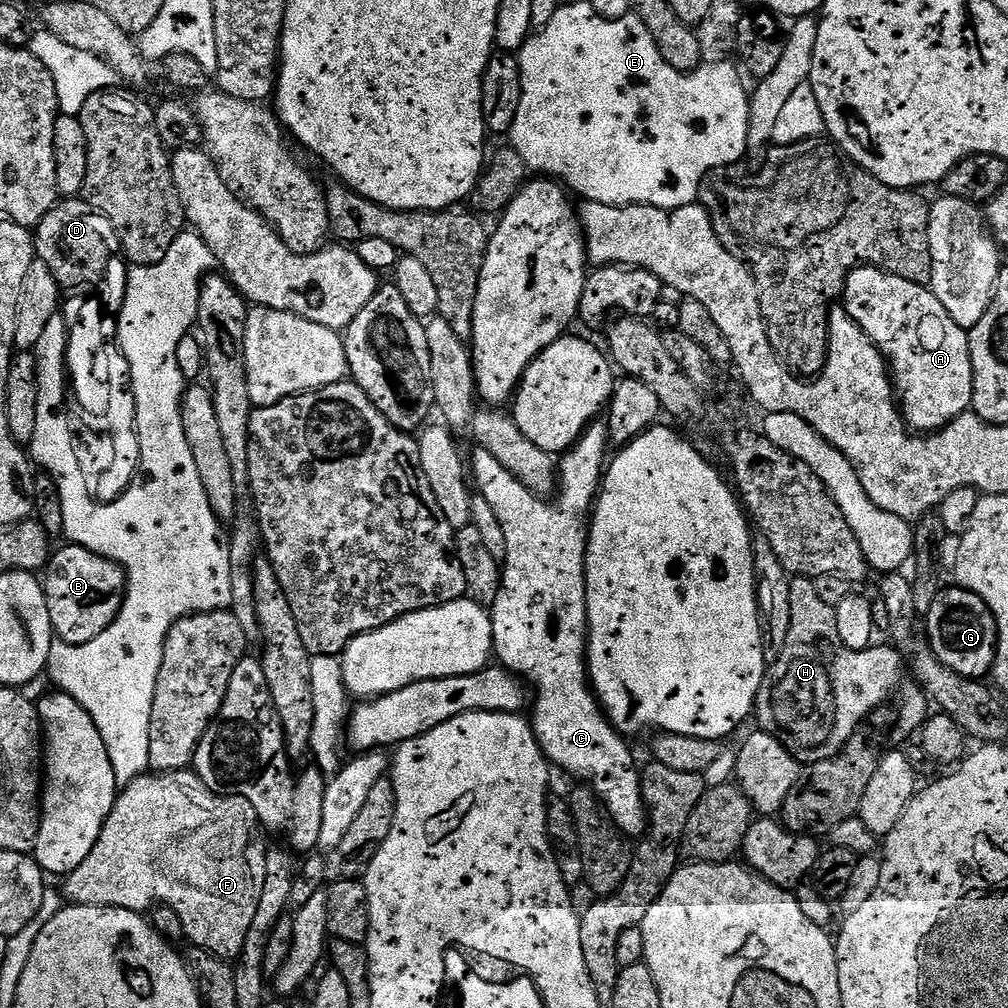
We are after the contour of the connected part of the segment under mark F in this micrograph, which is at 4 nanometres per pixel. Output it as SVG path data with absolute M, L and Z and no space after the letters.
M195 771L165 772L163 774L145 774L123 785L119 789L114 806L110 810L110 818L106 818L106 826L102 826L102 834L98 842L94 842L94 850L78 870L69 872L63 881L62 896L65 901L76 906L90 906L91 908L121 908L131 912L147 913L149 910L163 906L174 910L178 918L184 923L184 934L189 945L213 952L221 960L235 961L242 946L246 942L246 933L250 931L250 922L254 922L254 914L258 914L258 901L262 898L262 885L266 882L266 854L270 847L269 841L264 841L266 829L260 823L256 807L241 796L220 796L211 792L201 782Z

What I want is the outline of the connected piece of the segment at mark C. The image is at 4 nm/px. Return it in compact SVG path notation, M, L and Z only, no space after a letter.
M600 422L589 424L579 442L559 457L558 495L553 500L536 496L526 490L526 486L522 486L522 482L518 482L518 478L514 478L514 474L510 474L510 470L506 470L506 466L502 466L502 462L494 458L494 454L481 447L477 447L475 451L472 460L470 456L471 479L475 487L476 484L480 487L477 488L479 495L486 498L491 509L497 514L506 536L506 556L502 561L498 598L490 606L495 659L500 659L497 661L520 677L534 693L530 704L532 733L540 741L540 748L549 761L555 767L557 764L562 771L577 776L580 779L577 781L592 788L612 815L612 821L620 827L625 836L643 837L648 831L650 821L640 785L642 772L638 764L636 768L636 760L628 749L629 741L609 722L592 690L586 659L588 607L584 585L584 553L588 551L590 513L602 488L606 457L610 452L608 429Z

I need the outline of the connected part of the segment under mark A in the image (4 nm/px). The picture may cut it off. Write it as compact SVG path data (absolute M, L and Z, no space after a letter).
M861 266L846 278L842 307L884 353L904 422L913 433L938 432L971 409L974 370L968 332L950 318L931 287Z

